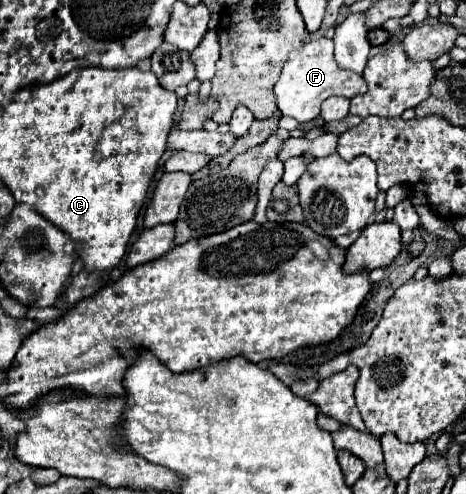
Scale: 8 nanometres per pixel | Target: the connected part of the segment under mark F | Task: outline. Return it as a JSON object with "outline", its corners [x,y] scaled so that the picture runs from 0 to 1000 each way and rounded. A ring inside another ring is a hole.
{"outline":[[[704,75],[665,83],[644,103],[622,107],[622,115],[605,140],[605,152],[588,176],[592,213],[605,225],[605,233],[631,237],[644,249],[678,241],[687,233],[691,204],[712,192],[751,200],[760,192],[773,192],[785,184],[790,184],[790,176],[777,156],[725,136],[725,128],[717,123],[717,83]]]}

